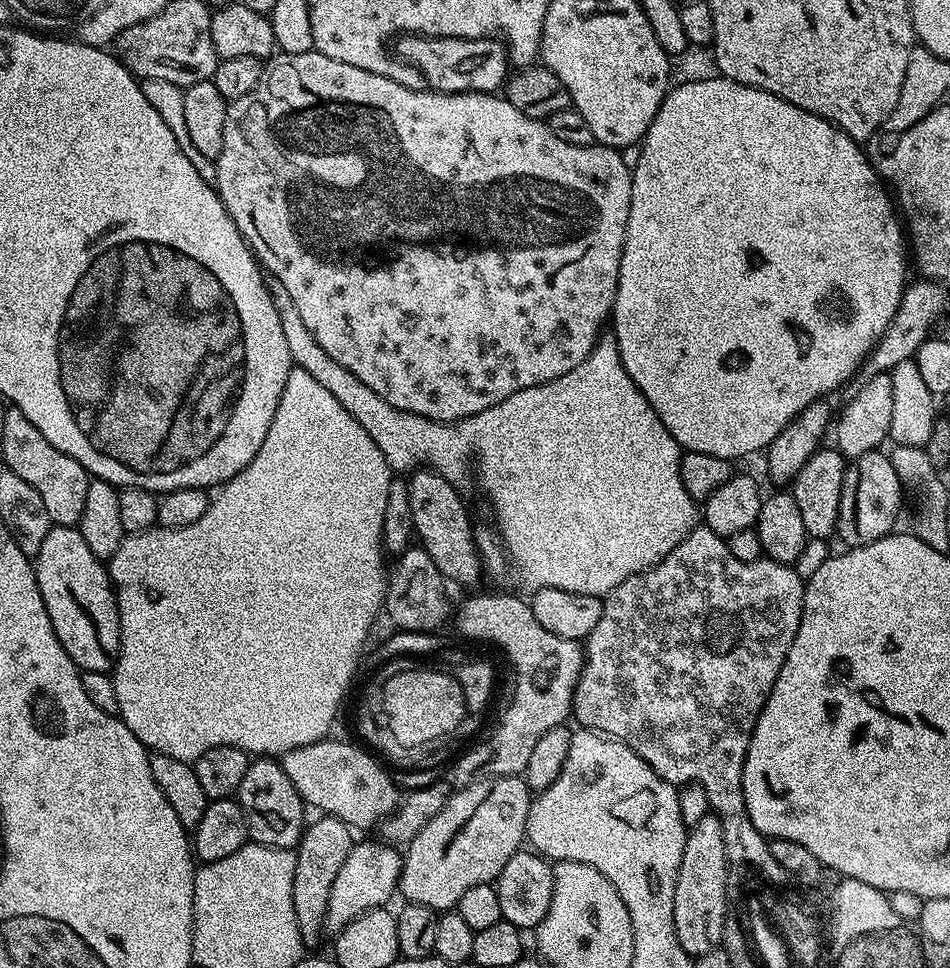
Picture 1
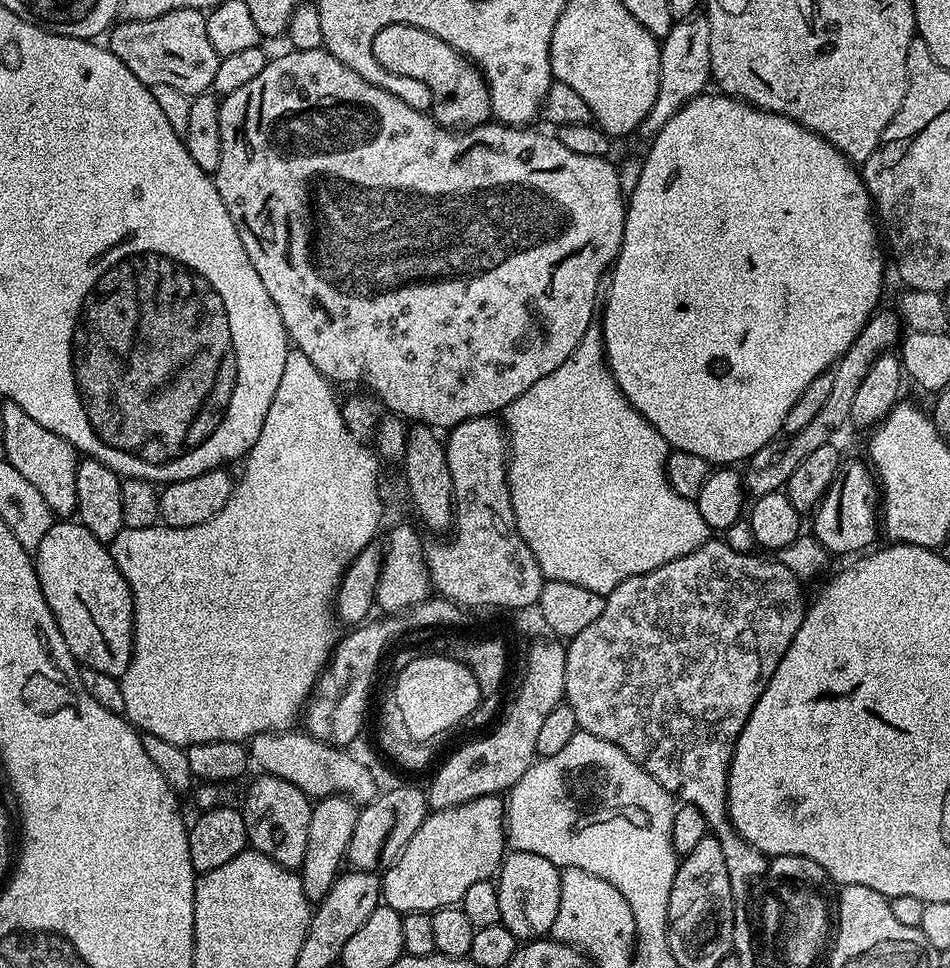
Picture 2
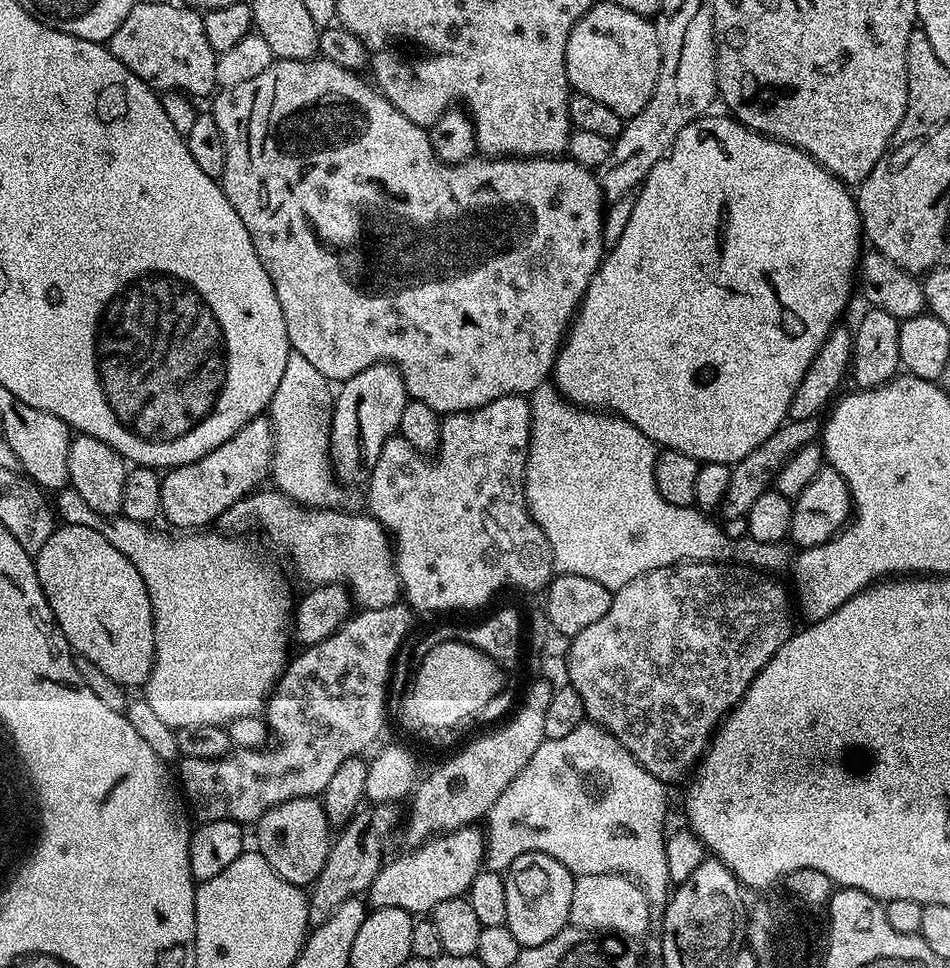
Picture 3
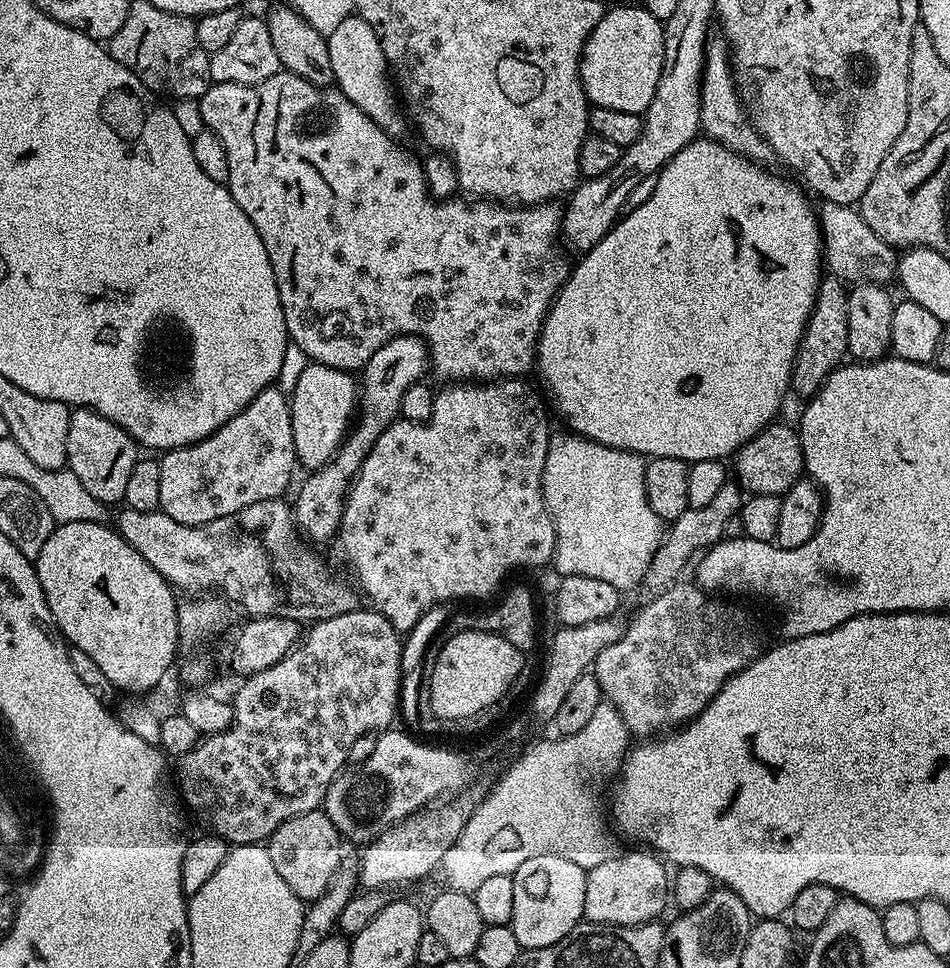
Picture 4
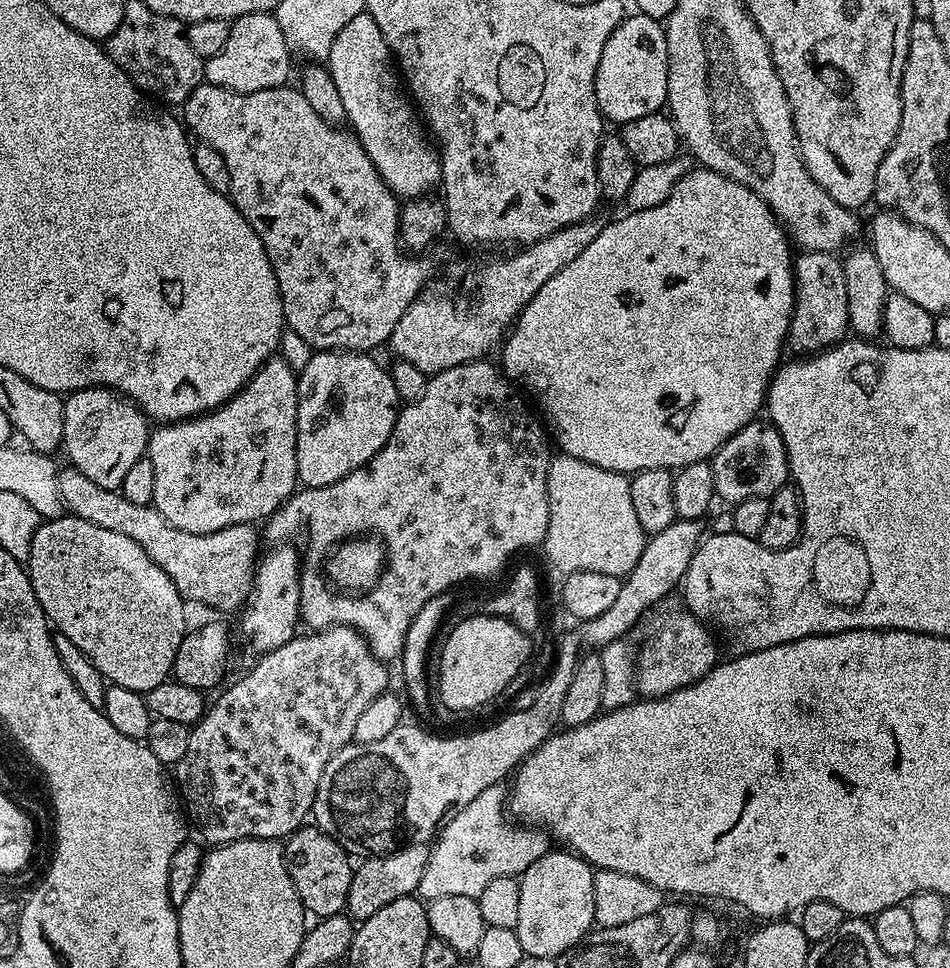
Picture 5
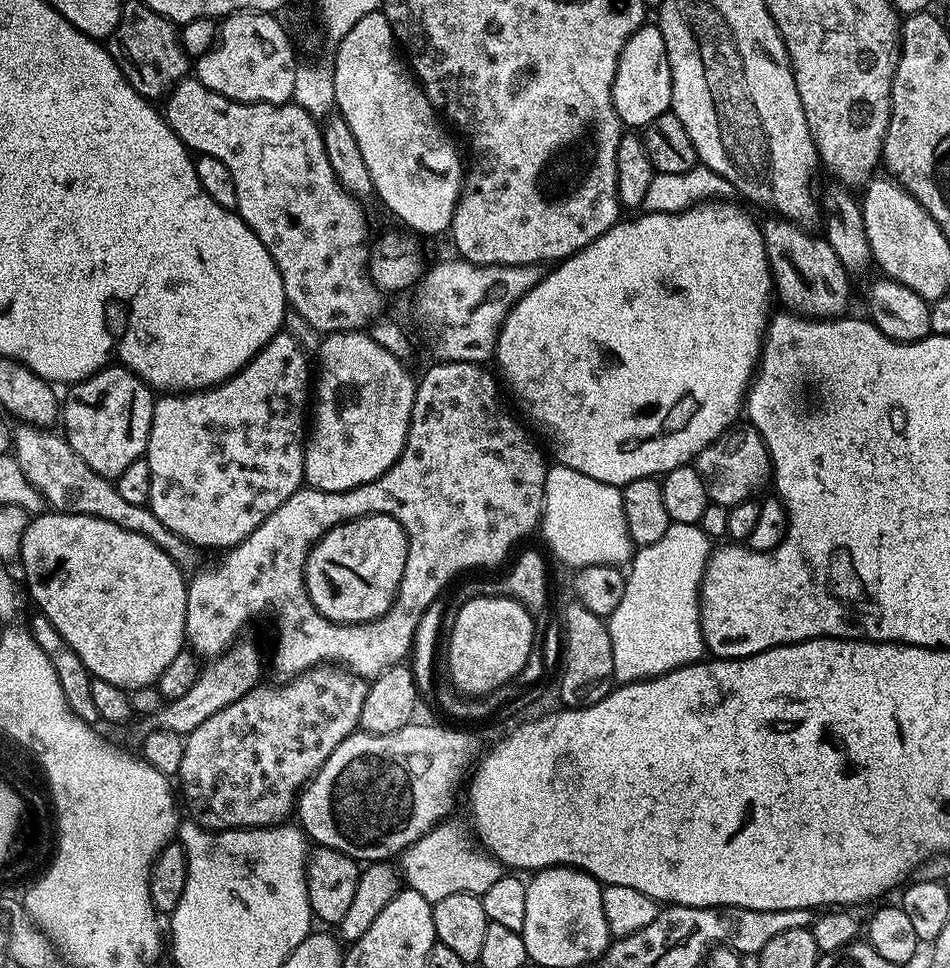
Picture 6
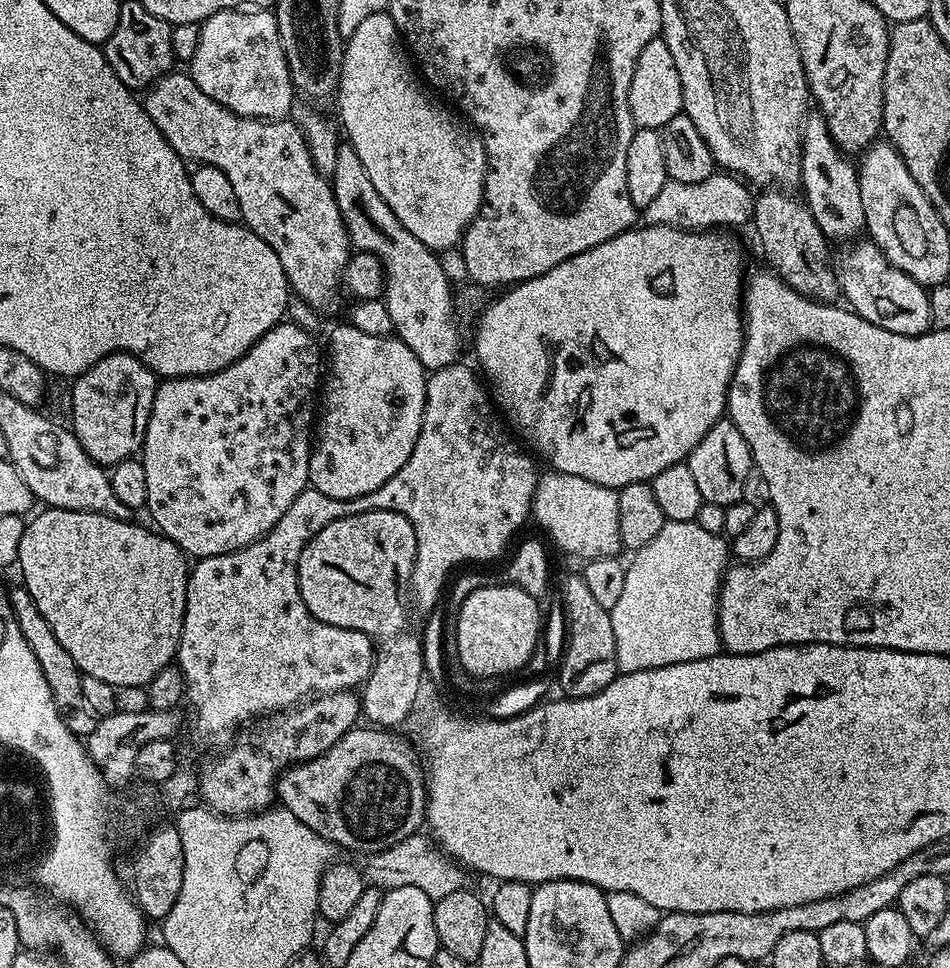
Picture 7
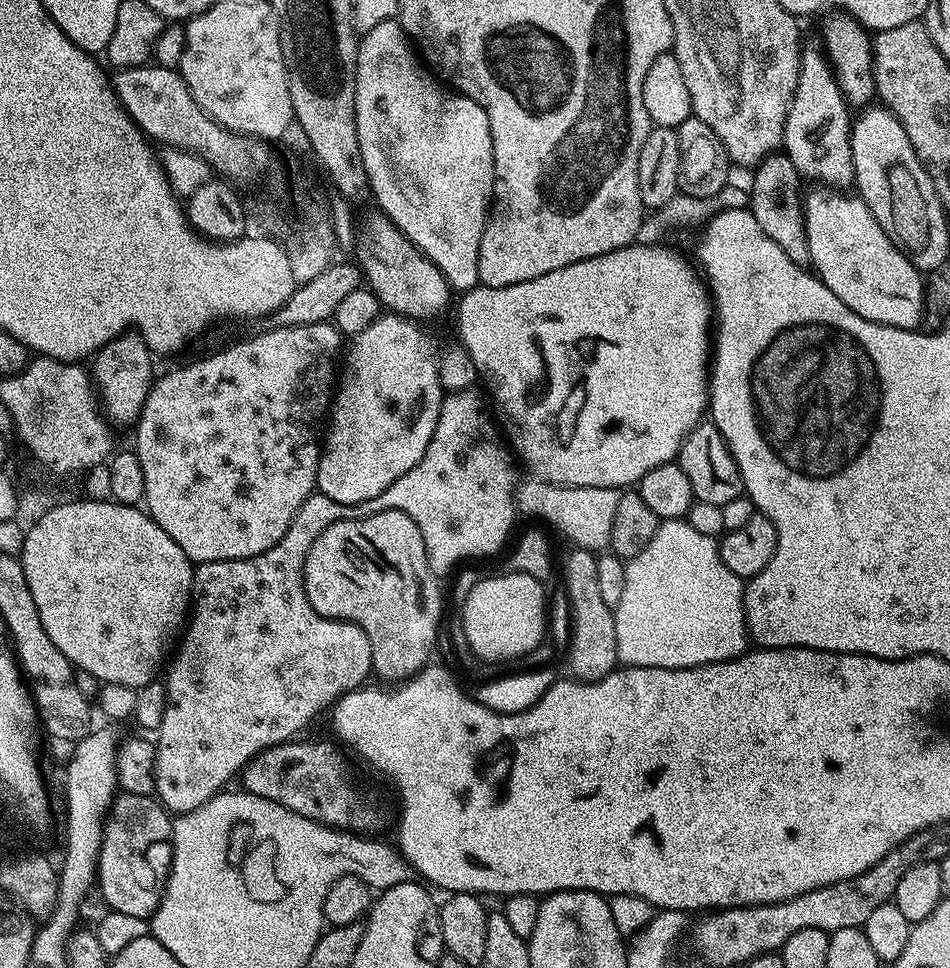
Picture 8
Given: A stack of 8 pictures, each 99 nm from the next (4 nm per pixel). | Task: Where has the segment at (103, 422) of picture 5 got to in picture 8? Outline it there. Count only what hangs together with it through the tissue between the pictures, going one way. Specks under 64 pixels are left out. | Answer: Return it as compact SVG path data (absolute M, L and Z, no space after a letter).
M129 330L116 336L106 346L96 351L90 360L90 375L95 391L98 393L98 403L109 423L117 429L135 425L140 418L140 411L148 397L148 389L154 383L152 376L153 352L148 349L146 342L139 332Z

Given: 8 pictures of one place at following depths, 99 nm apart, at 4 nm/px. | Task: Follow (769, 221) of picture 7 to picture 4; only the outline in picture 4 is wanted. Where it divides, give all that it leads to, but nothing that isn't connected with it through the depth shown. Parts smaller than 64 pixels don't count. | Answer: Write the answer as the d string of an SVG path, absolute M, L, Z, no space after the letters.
M828 274L821 279L820 288L816 291L816 301L808 319L804 336L800 339L800 348L796 352L796 361L792 367L793 393L810 398L824 385L826 377L835 368L845 363L848 356L848 339L846 338L846 314L848 313L849 289L844 281L837 280Z

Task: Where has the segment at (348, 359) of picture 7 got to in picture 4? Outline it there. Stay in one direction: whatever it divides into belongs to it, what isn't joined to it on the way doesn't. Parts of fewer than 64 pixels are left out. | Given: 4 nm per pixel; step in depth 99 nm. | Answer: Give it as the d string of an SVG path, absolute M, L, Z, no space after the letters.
M310 362L290 393L296 458L301 469L315 470L332 460L350 431L358 408L358 380L353 373Z

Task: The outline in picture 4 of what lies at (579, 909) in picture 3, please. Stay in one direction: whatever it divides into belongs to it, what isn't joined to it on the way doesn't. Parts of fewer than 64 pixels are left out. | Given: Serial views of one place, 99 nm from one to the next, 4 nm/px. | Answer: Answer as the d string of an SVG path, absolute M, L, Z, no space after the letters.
M621 851L598 866L587 869L584 914L591 923L635 928L637 924L655 921L659 917L656 915L667 904L669 906L670 872L667 872L669 869L665 861L651 851L640 851L644 852Z

